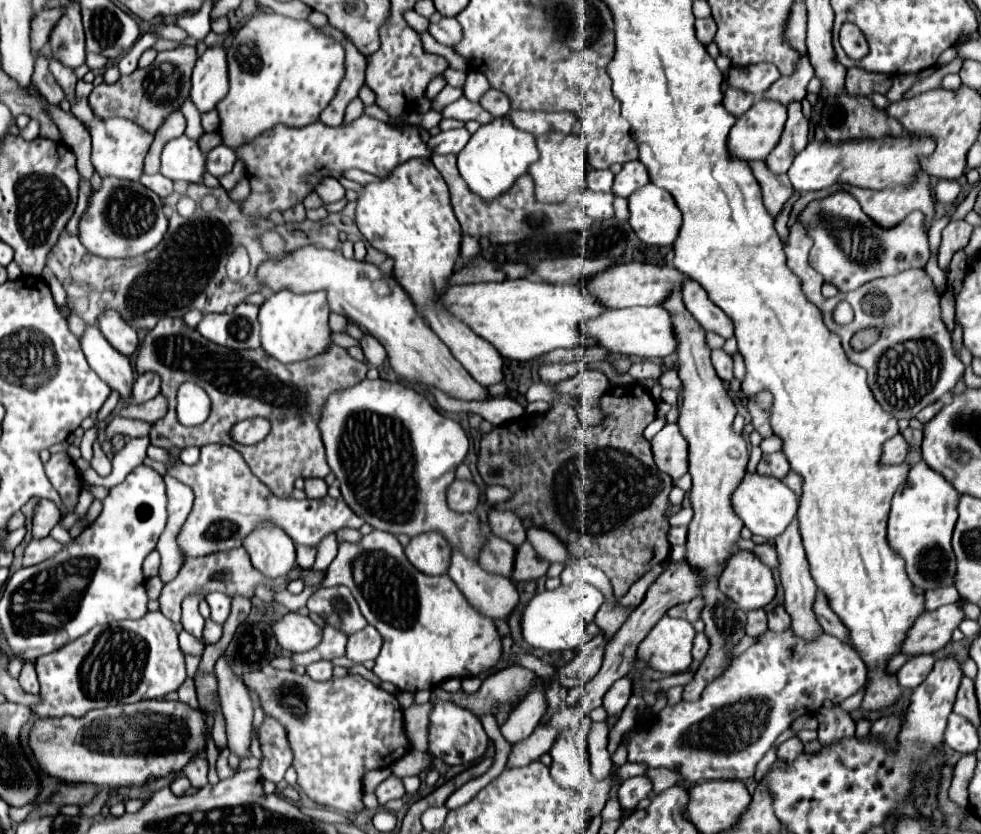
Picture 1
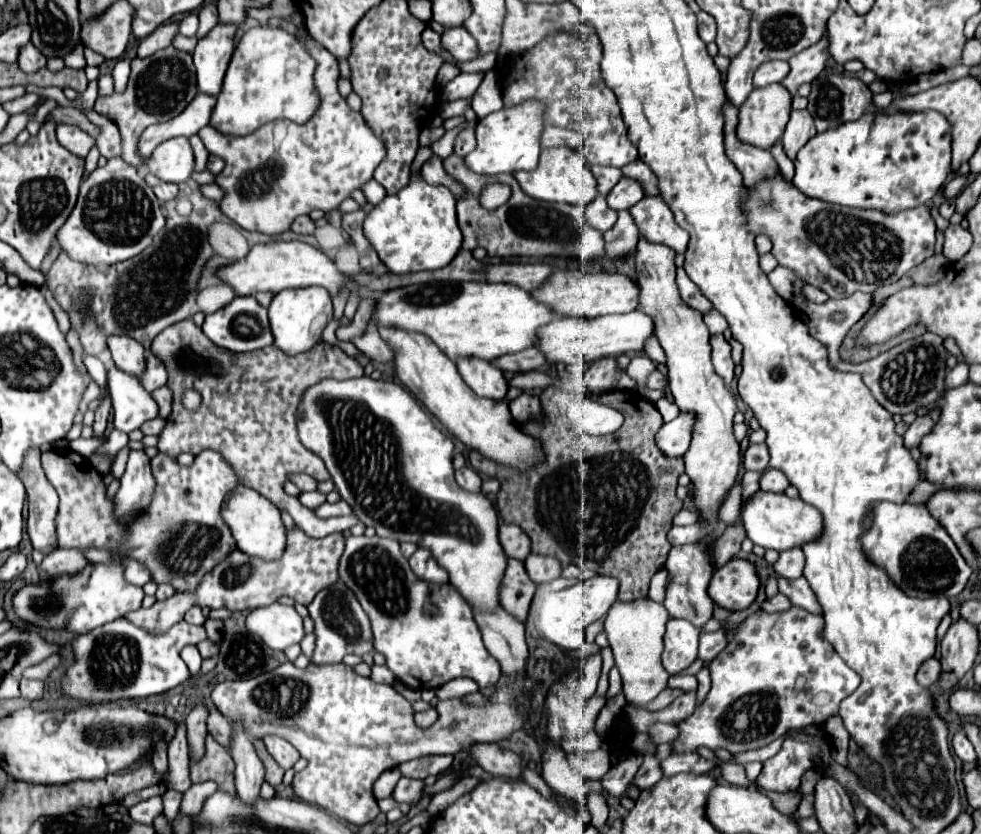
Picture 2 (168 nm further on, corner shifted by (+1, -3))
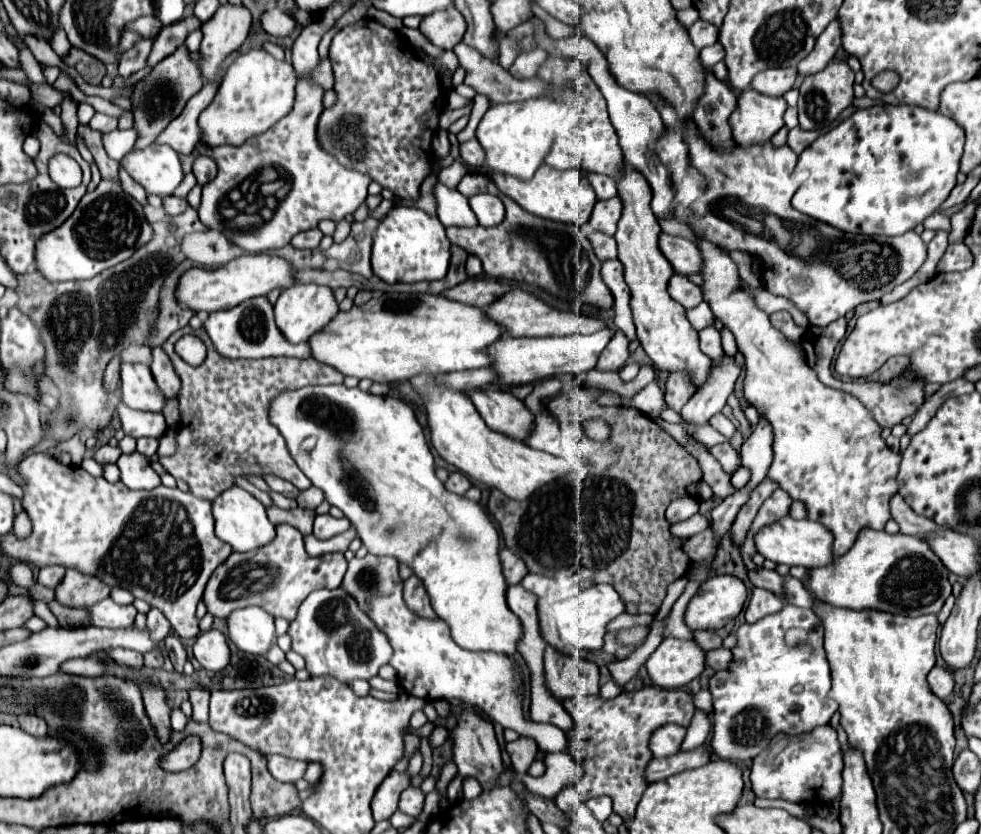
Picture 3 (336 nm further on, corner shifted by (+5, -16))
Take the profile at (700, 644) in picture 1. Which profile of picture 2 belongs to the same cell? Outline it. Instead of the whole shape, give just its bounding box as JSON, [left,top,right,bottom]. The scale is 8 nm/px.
[700,631,728,661]

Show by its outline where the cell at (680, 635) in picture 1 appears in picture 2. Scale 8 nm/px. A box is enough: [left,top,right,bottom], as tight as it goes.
[662,619,700,675]

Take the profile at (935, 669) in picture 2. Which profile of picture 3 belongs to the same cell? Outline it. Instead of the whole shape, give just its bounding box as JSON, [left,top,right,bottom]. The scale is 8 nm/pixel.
[928,666,954,698]

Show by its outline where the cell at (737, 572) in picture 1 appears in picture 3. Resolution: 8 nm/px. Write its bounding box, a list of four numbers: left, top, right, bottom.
[684,576,748,630]

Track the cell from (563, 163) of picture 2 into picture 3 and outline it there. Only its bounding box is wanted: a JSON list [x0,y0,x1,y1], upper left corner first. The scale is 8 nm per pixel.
[492,164,596,226]

